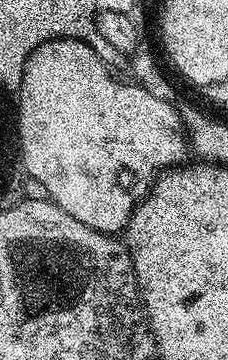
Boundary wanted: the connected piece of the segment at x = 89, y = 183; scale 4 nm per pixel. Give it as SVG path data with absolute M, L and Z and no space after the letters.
M57 38L33 50L22 71L23 114L19 139L24 144L24 158L47 189L47 199L64 208L68 216L76 216L80 224L114 236L125 231L134 207L150 193L155 178L171 166L181 166L187 161L188 139L179 107L174 102L164 104L158 98L150 98L150 94L142 94L142 90L122 90L98 66L102 59L103 55L91 43L78 38Z

